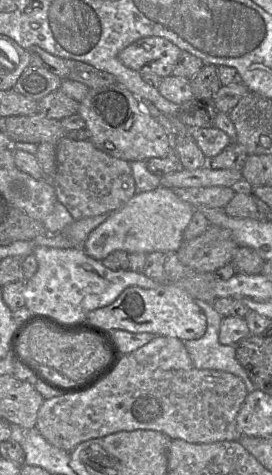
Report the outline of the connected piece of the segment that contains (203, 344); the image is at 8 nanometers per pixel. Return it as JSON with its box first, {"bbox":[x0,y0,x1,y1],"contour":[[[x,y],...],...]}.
{"bbox":[183,299,255,392],"contour":[[[195,299],[206,316],[206,332],[197,340],[183,341],[194,368],[225,371],[241,378],[247,392],[255,390],[244,368],[235,358],[235,345],[219,343],[220,324],[223,317],[213,308],[212,303]]]}

